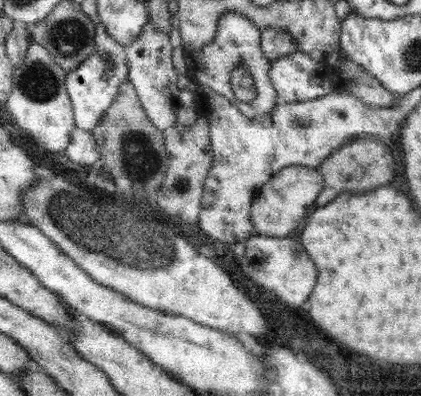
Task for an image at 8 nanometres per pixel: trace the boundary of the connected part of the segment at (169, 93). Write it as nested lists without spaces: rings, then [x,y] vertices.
[[[149,18],[143,32],[127,47],[127,57],[131,64],[129,80],[135,86],[144,109],[156,127],[167,130],[179,123],[180,99],[178,99],[178,70],[173,62],[173,52],[168,32],[156,28]]]

